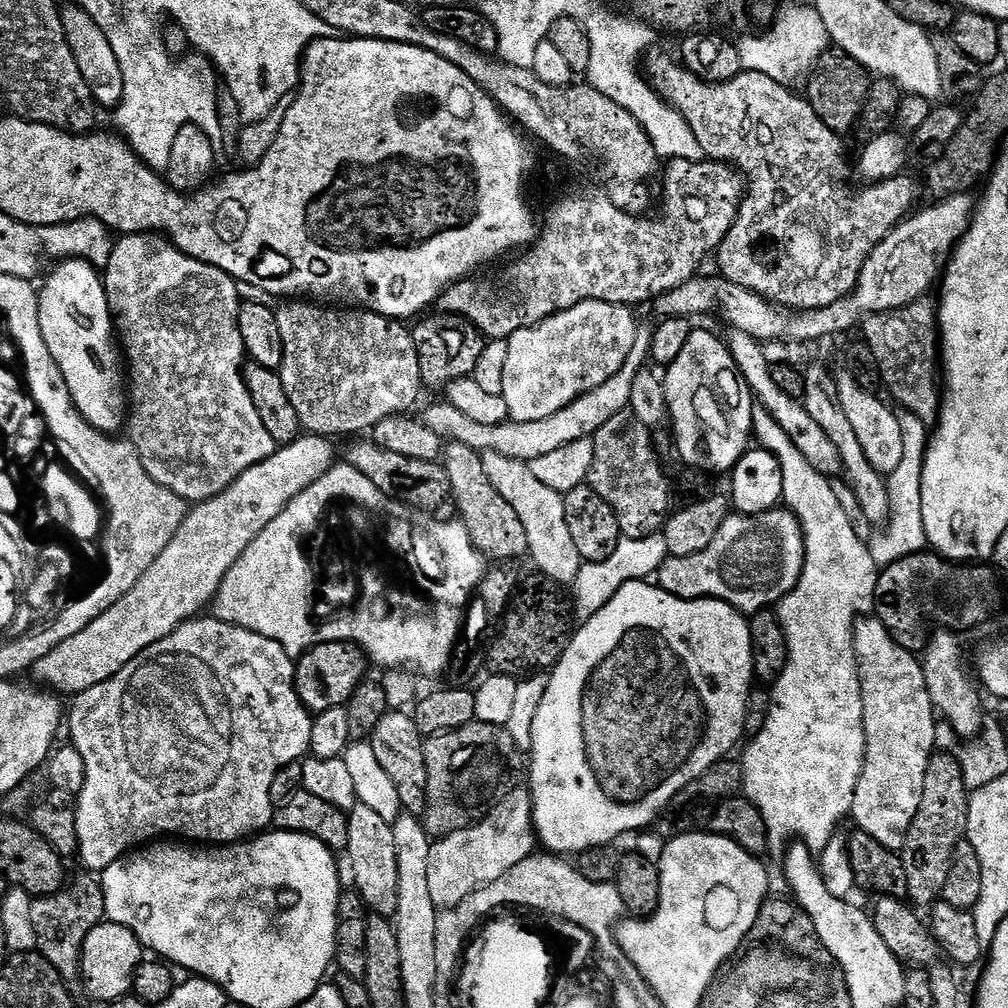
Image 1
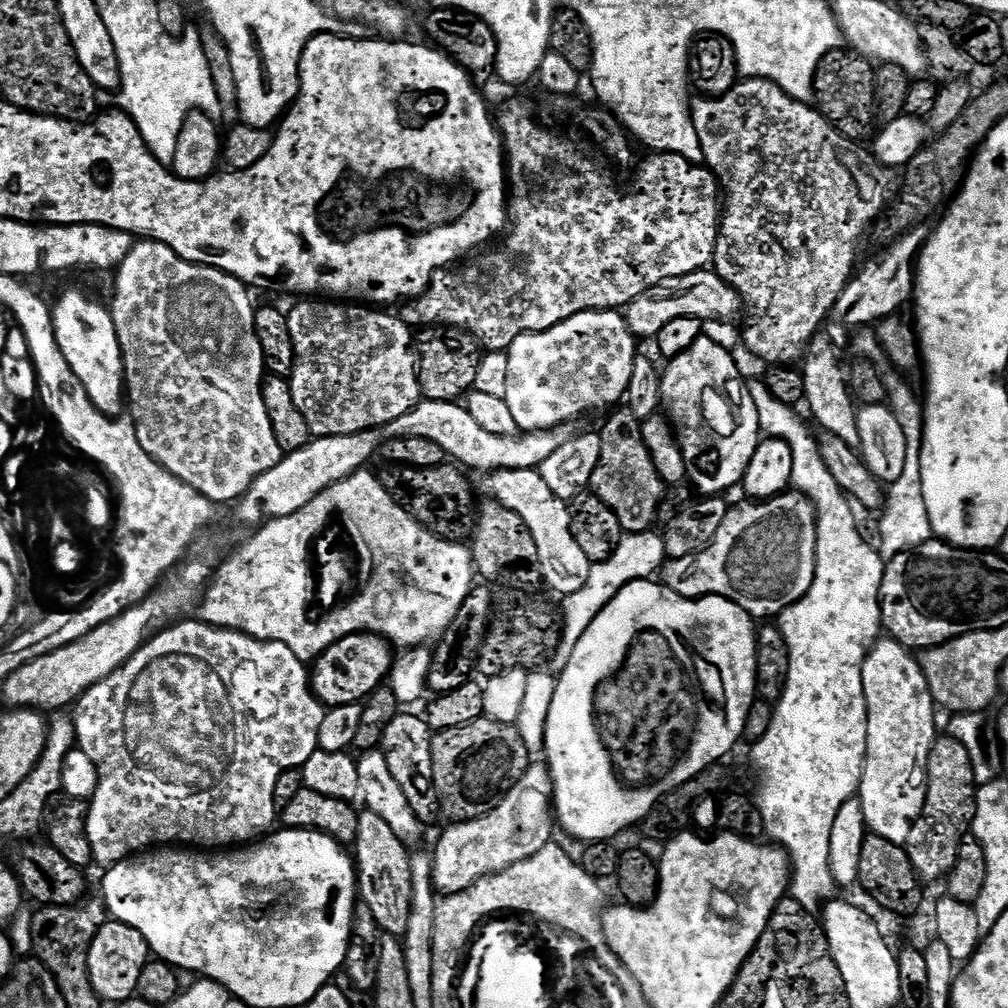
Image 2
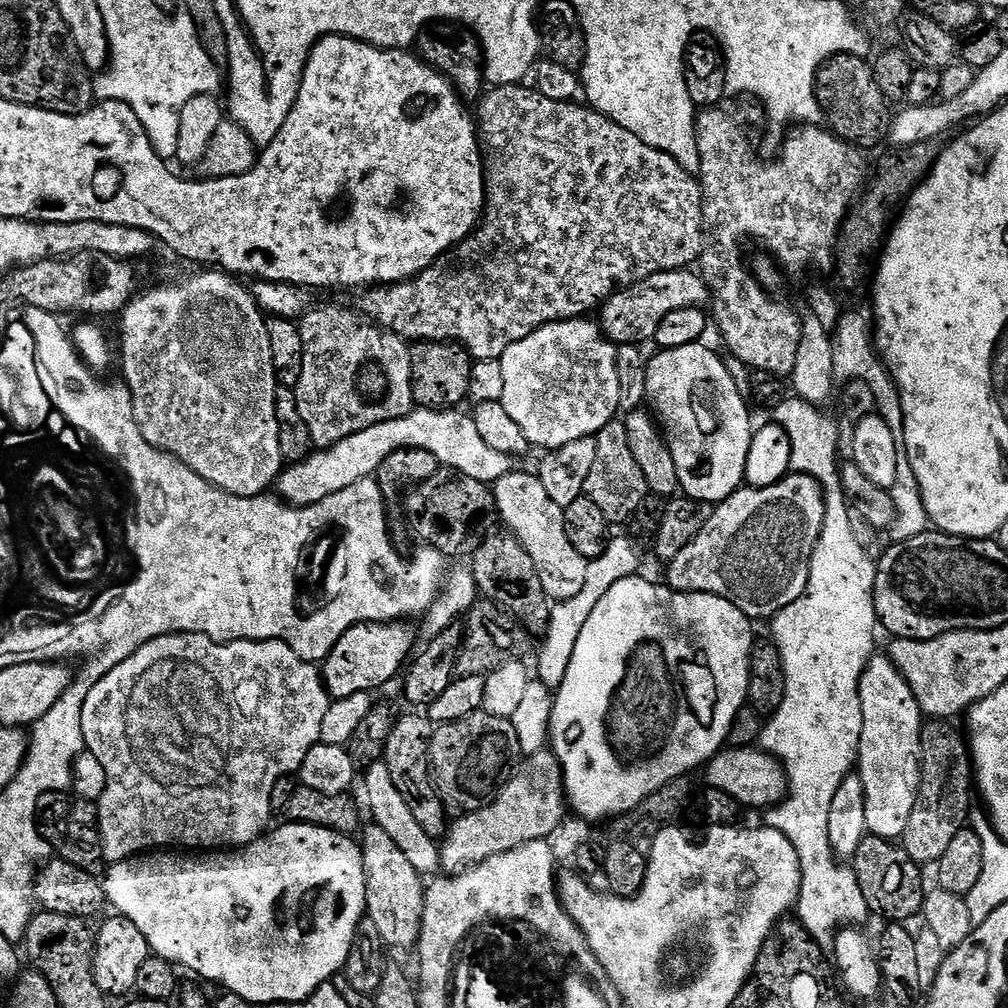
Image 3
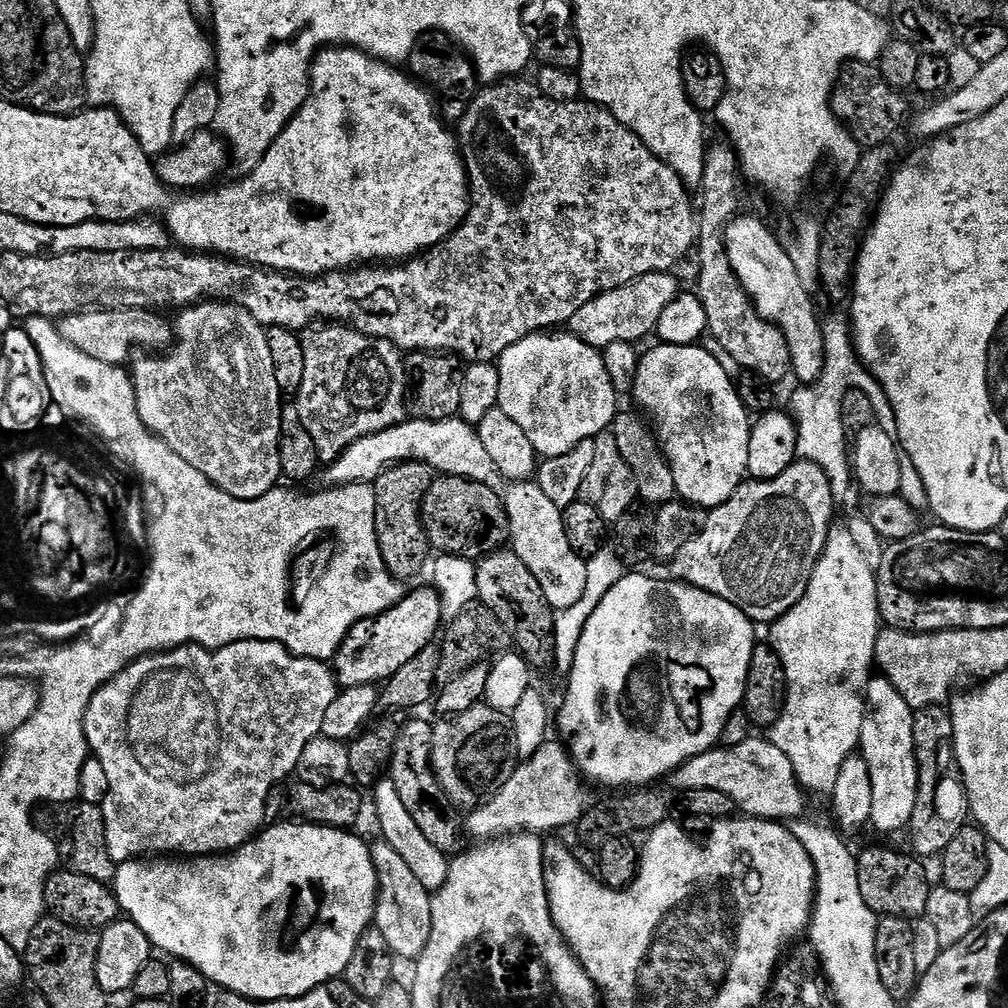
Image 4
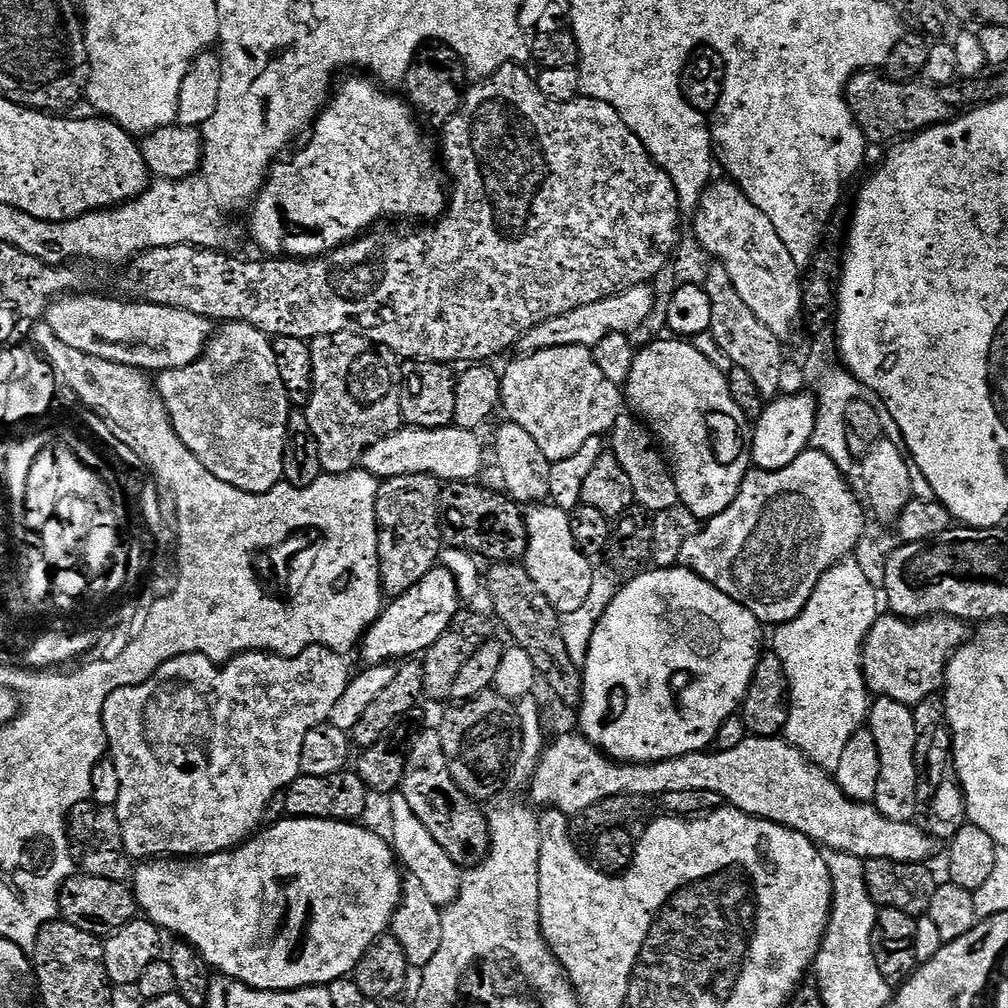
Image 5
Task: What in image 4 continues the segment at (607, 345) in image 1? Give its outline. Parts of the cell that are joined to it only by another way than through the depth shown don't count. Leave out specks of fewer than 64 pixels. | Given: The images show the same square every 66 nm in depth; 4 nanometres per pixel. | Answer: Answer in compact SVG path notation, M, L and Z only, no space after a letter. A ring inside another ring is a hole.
M530 334L507 348L498 361L500 369L498 407L512 421L518 422L522 430L526 430L526 438L530 438L537 457L540 458L566 454L574 450L578 442L595 440L599 432L611 429L618 411L614 382L610 382L610 374L606 374L606 362L601 349L591 348L578 336L552 335L556 334Z

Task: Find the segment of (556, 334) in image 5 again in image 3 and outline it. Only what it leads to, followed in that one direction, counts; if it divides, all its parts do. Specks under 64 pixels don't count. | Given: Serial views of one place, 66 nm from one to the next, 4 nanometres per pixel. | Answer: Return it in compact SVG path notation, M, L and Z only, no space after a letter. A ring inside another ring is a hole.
M676 269L659 272L629 288L621 289L615 295L607 298L601 305L598 323L602 333L615 345L635 344L655 339L658 326L663 318L673 310L699 308L707 305L710 300L708 287L703 277L691 269Z

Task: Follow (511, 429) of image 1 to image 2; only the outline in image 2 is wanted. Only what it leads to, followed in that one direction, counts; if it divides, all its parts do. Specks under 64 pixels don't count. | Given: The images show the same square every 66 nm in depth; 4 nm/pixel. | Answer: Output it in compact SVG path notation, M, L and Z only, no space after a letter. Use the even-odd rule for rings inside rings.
M421 399L420 403L415 404L409 412L402 414L402 418L384 425L382 432L388 438L394 436L430 438L430 442L442 446L445 457L451 458L457 465L465 469L477 468L480 472L495 474L502 470L539 469L540 464L546 462L550 454L554 454L554 450L566 446L566 442L570 442L578 435L576 427L575 423L560 424L557 428L551 428L545 432L524 432L515 436L499 436L482 430L482 426L478 426L478 422L470 418L467 407L459 403Z

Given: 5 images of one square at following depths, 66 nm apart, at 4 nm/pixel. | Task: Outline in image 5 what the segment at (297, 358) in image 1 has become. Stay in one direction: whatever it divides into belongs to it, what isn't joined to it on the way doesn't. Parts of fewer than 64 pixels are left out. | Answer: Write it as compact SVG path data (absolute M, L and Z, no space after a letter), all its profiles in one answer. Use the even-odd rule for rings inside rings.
M349 332L311 341L312 397L306 405L308 425L318 442L322 473L346 476L357 471L365 454L382 438L400 431L401 359L386 346L371 344Z

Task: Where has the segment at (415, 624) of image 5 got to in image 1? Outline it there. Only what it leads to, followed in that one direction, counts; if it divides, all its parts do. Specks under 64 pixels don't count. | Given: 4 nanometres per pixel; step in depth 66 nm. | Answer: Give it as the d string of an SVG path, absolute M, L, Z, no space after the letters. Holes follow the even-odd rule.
M335 640L315 644L295 661L296 693L305 708L319 714L331 708L342 708L354 694L356 687L366 680L364 671L370 668L370 661L363 648L346 640Z

